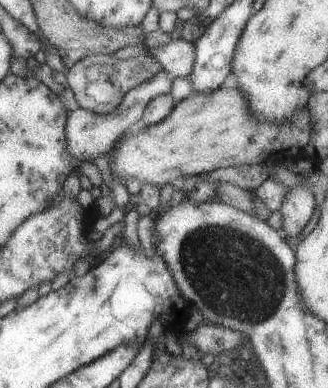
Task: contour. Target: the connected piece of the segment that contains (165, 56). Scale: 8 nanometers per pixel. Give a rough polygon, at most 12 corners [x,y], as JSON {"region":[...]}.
{"region":[[185,39],[148,48],[173,78],[189,76],[196,46]]}

